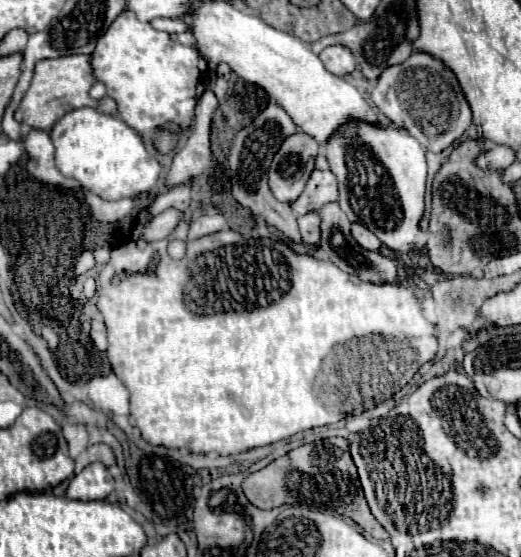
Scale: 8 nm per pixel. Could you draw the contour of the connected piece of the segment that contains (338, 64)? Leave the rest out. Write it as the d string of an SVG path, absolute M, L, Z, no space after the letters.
M331 45L331 47L325 47L321 53L319 53L325 69L337 77L343 77L343 75L349 75L355 71L357 63L355 63L355 57L351 55L351 51L347 47L341 47L341 45Z

